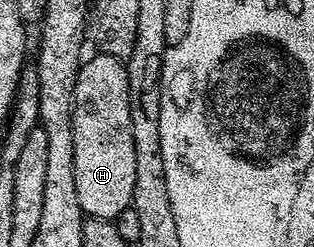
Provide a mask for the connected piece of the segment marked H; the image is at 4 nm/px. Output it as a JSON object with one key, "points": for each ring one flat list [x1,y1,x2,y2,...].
{"points":[[92,53,91,59,79,67,73,92,73,176,77,179,77,200,88,219,113,220,127,210,133,200,135,183,135,153,133,153,133,124,129,120,129,76,120,59]]}

